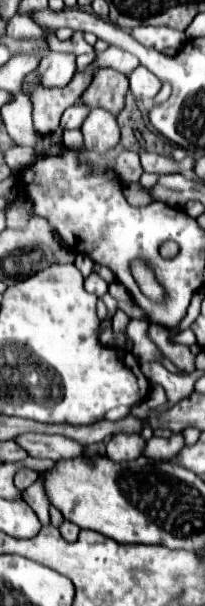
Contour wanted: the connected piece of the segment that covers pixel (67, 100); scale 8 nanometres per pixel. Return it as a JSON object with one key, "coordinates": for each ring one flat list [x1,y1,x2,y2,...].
{"coordinates":[[91,64,87,74,83,76,75,74,73,82,69,82,65,88,41,88,29,94,33,102,33,122,41,134,53,132,59,126,61,114,69,106,73,106,81,96,81,92,91,84,93,70,95,70,95,64]]}

